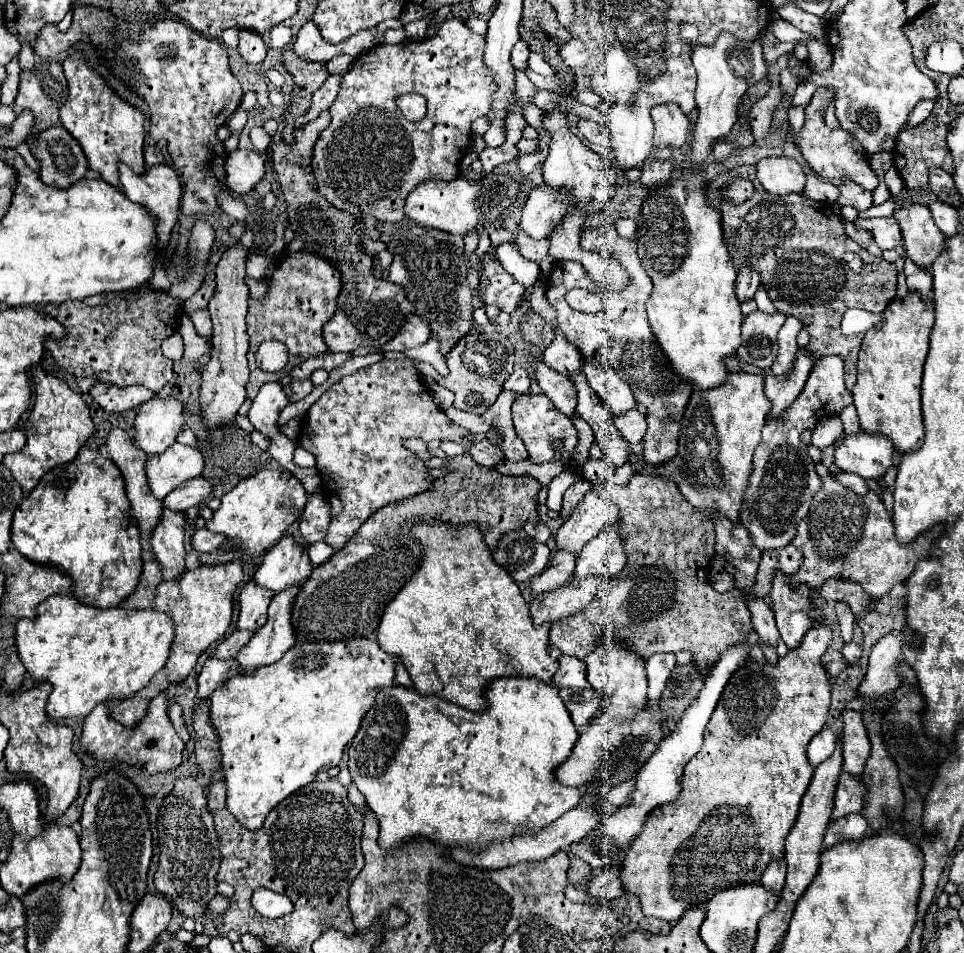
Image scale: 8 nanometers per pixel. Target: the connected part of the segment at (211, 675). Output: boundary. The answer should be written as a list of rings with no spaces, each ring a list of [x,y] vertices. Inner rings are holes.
[[[208,659],[198,677],[198,701],[210,701],[212,693],[234,675],[238,675],[238,665],[234,665],[234,661]]]

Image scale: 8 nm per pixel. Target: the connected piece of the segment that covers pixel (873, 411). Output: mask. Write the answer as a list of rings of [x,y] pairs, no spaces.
[[[908,293],[902,301],[894,299],[886,307],[884,319],[868,329],[862,341],[858,359],[858,381],[852,391],[860,427],[868,435],[880,433],[888,437],[896,453],[916,453],[924,441],[920,385],[932,325],[932,303],[922,301],[918,293]]]

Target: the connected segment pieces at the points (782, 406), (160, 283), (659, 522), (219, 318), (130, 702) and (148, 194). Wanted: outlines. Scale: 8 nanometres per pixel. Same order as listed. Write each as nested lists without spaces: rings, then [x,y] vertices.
[[[798,351],[798,365],[794,371],[794,377],[772,377],[772,373],[768,373],[764,377],[764,389],[766,389],[766,397],[772,403],[772,411],[768,413],[768,419],[776,419],[780,417],[792,403],[794,399],[800,395],[808,373],[812,369],[814,361],[806,351]]]
[[[156,269],[154,271],[154,277],[152,277],[152,287],[156,291],[168,291],[170,289],[170,281],[168,281],[168,275],[166,275],[166,269]]]
[[[634,475],[626,485],[606,483],[604,489],[608,491],[610,501],[620,509],[616,523],[628,563],[614,579],[606,581],[598,589],[594,601],[586,607],[586,613],[582,613],[582,617],[570,617],[570,621],[560,621],[558,625],[552,625],[550,645],[560,649],[562,655],[572,655],[584,661],[594,645],[600,643],[606,629],[612,627],[616,631],[618,643],[624,649],[636,651],[636,655],[640,655],[644,661],[650,655],[662,651],[690,651],[694,669],[698,673],[706,673],[714,665],[714,661],[718,661],[718,653],[722,653],[722,649],[742,641],[742,633],[746,633],[746,629],[752,629],[750,611],[742,593],[718,593],[708,583],[706,571],[716,545],[712,521],[706,521],[706,513],[692,509],[682,493],[678,493],[678,487],[662,477]]]
[[[236,241],[228,251],[222,255],[222,259],[216,265],[216,289],[208,303],[208,311],[214,321],[214,349],[210,363],[202,369],[202,389],[200,389],[200,401],[202,401],[202,415],[204,425],[220,425],[226,419],[232,419],[240,405],[246,399],[246,383],[248,383],[248,333],[246,333],[246,313],[248,313],[248,285],[244,283],[246,277],[246,259],[248,249]]]
[[[146,551],[142,555],[142,561],[144,561],[144,571],[142,571],[140,583],[136,591],[122,601],[122,607],[130,607],[130,609],[154,607],[158,611],[172,613],[172,619],[176,623],[176,637],[166,665],[152,677],[152,681],[142,691],[138,691],[132,699],[130,697],[122,699],[112,707],[112,717],[126,727],[136,725],[144,717],[148,703],[158,693],[166,691],[172,683],[186,679],[188,673],[194,669],[200,653],[206,651],[208,645],[212,645],[214,641],[222,639],[222,635],[226,633],[232,621],[232,595],[244,577],[242,561],[230,561],[220,565],[198,565],[196,569],[186,569],[180,575],[180,579],[164,581],[162,565],[152,551]]]
[[[120,163],[118,165],[118,171],[120,171],[120,187],[124,191],[124,195],[134,201],[134,203],[140,203],[144,205],[158,221],[158,239],[160,239],[160,245],[166,247],[168,241],[170,241],[170,233],[172,233],[172,227],[178,219],[178,205],[180,205],[180,195],[182,195],[182,183],[180,183],[180,177],[178,173],[168,167],[168,165],[154,165],[154,167],[146,167],[144,173],[134,173],[126,163]]]

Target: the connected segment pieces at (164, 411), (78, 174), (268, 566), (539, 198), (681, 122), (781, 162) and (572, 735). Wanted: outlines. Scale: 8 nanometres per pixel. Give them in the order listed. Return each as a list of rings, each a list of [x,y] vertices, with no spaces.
[[[176,395],[154,397],[142,403],[136,415],[134,427],[138,429],[138,435],[134,441],[148,455],[156,455],[176,441],[184,425],[184,403]]]
[[[62,125],[38,133],[30,149],[42,163],[40,179],[50,187],[68,189],[88,171],[88,159],[80,143]]]
[[[282,537],[266,555],[254,573],[256,585],[268,591],[284,591],[294,585],[304,585],[310,577],[312,565],[308,553],[292,537]]]
[[[542,185],[534,187],[522,209],[520,229],[532,239],[548,237],[558,217],[562,217],[562,205],[566,205],[566,201],[568,197],[556,189],[546,189]]]
[[[664,103],[652,109],[654,121],[654,147],[682,147],[690,138],[692,123],[686,113],[675,103]]]
[[[768,157],[762,159],[758,165],[758,179],[762,187],[772,195],[786,195],[786,193],[802,193],[806,185],[806,177],[802,167],[790,157]]]
[[[502,677],[502,679],[490,683],[486,697],[488,697],[488,709],[484,713],[472,713],[472,711],[466,711],[454,703],[442,701],[440,697],[422,697],[414,689],[406,689],[400,685],[390,687],[390,689],[382,689],[382,693],[378,693],[378,701],[374,703],[374,709],[370,709],[370,713],[366,713],[366,717],[362,719],[358,735],[352,739],[352,743],[348,747],[348,769],[350,769],[354,785],[366,797],[370,811],[380,821],[378,843],[384,849],[396,849],[398,845],[410,843],[414,837],[424,837],[428,841],[442,843],[448,847],[486,849],[488,845],[492,845],[496,841],[508,841],[520,833],[538,833],[540,829],[550,825],[556,817],[574,809],[570,805],[570,789],[572,787],[566,787],[558,781],[556,769],[572,755],[578,733],[576,733],[576,727],[570,719],[568,709],[564,707],[564,703],[558,695],[558,689],[544,683],[544,681],[538,681],[538,679],[512,679],[512,677],[506,679],[506,677]]]

